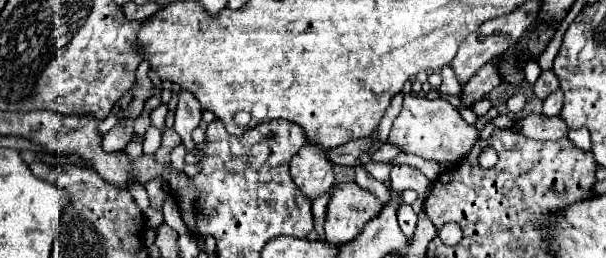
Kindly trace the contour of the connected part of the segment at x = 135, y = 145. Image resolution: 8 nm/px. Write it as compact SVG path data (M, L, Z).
M133 135L133 139L127 143L127 147L125 147L125 153L131 157L131 159L135 159L135 157L139 157L141 153L143 153L143 145L141 145L141 135Z

